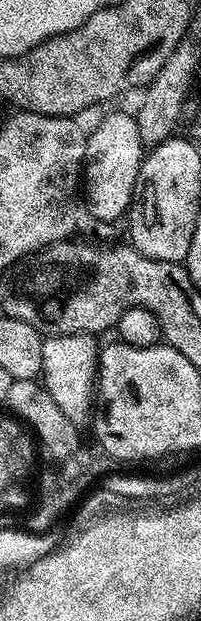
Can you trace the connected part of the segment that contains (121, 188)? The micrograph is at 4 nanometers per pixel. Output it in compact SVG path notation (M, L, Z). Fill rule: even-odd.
M113 112L88 133L83 163L83 192L87 194L90 214L99 222L115 222L128 213L137 187L138 172L145 155L136 117Z

